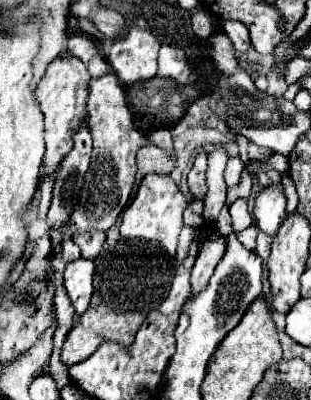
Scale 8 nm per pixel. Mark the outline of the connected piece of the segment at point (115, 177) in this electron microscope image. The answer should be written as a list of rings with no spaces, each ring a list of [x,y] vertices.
[[[107,72],[99,78],[91,78],[87,98],[87,128],[93,134],[91,166],[89,172],[85,174],[79,202],[73,208],[71,220],[63,228],[63,234],[67,238],[73,238],[75,234],[89,230],[107,232],[115,224],[133,190],[137,172],[135,154],[141,146],[147,144],[143,134],[137,132],[133,126],[133,116],[125,100],[125,90],[113,72]]]

